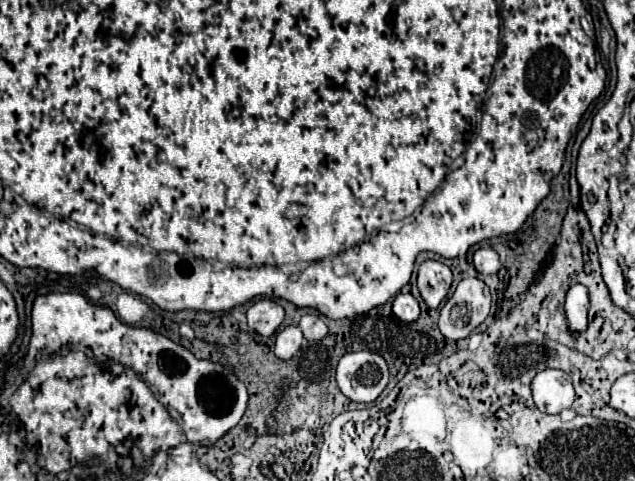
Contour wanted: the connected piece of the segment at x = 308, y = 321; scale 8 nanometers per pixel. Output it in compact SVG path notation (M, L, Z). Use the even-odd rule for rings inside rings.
M303 315L299 321L299 329L303 331L307 341L319 341L327 335L327 325L317 315Z

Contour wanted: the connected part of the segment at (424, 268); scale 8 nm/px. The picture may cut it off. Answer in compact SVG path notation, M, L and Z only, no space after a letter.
M425 261L419 265L417 289L425 305L439 305L451 287L451 269L441 261Z

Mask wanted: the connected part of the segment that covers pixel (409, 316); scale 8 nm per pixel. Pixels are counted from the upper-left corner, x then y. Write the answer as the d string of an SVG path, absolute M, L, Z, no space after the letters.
M399 293L393 299L391 311L397 319L411 323L411 321L417 321L417 317L419 317L419 303L411 293Z

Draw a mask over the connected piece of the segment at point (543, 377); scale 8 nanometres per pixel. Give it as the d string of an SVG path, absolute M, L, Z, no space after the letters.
M545 369L533 379L533 401L545 413L561 413L569 409L575 391L571 385L571 377L559 369Z

